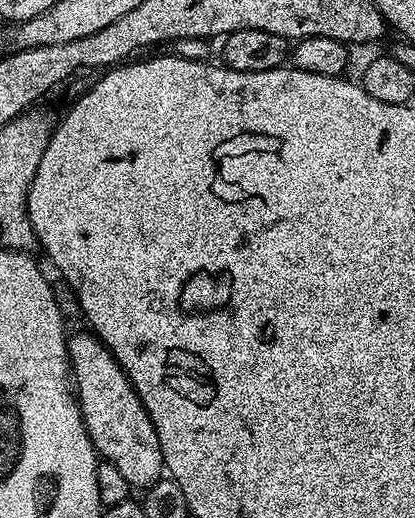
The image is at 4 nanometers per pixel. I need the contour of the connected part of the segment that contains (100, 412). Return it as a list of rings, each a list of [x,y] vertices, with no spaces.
[[[83,332],[68,337],[68,364],[76,401],[92,446],[103,460],[114,463],[114,467],[122,471],[126,483],[137,490],[147,490],[148,486],[161,480],[165,472],[162,447],[154,423],[150,423],[150,415],[138,391],[134,391],[126,371],[122,371],[112,352],[95,333]]]

